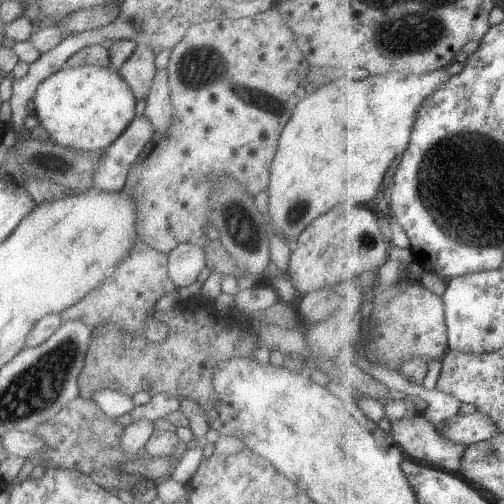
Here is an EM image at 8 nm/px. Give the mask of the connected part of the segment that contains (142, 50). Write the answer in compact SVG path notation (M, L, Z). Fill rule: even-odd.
M136 45L131 56L119 66L116 72L123 78L135 100L143 100L149 92L149 84L155 74L154 55L149 47Z

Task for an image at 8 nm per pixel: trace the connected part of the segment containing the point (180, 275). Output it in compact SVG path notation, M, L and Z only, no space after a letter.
M189 243L178 244L167 252L166 258L167 274L177 289L195 282L197 274L205 266L202 248Z

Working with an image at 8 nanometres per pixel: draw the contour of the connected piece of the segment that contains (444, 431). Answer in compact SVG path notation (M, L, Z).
M477 410L471 414L458 412L451 418L441 421L436 429L447 440L453 440L453 442L465 444L465 446L483 442L497 436L500 432L499 424L493 418L489 418Z

